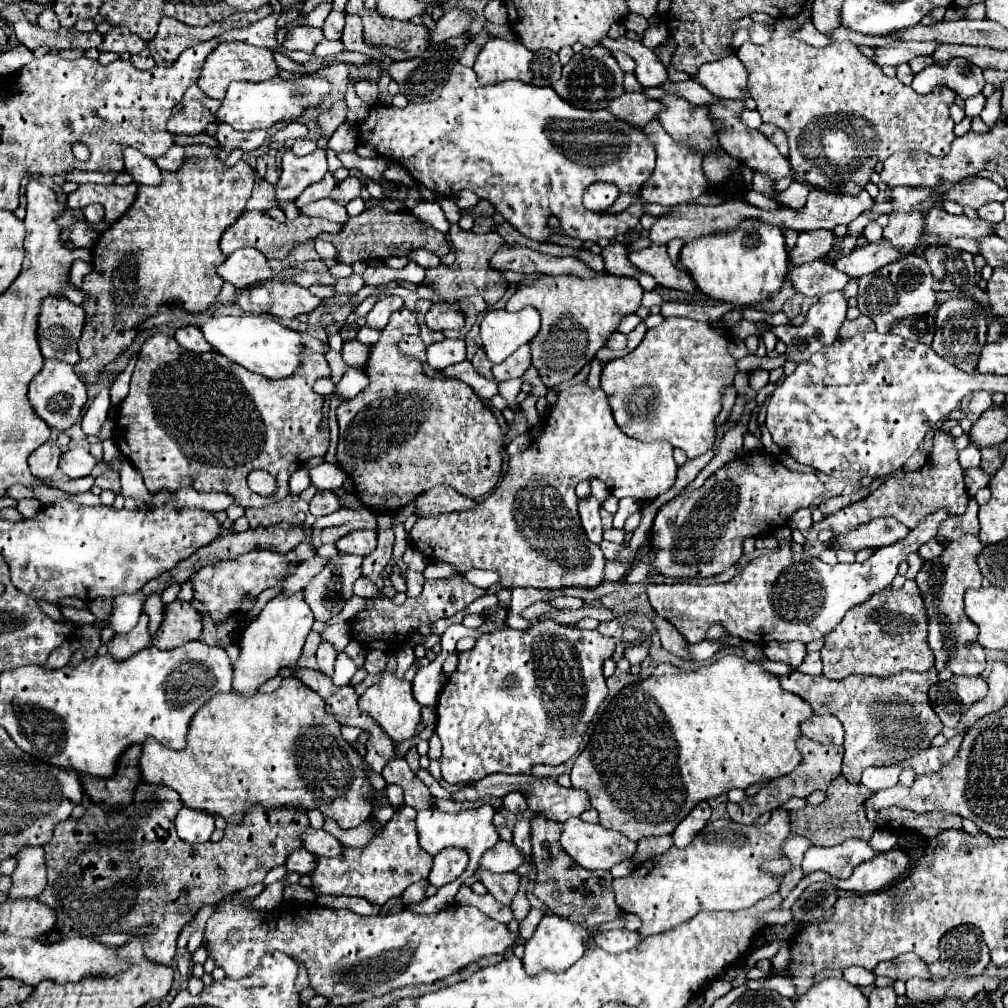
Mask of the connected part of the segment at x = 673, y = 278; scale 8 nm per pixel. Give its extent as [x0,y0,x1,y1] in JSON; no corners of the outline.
[629,245,697,293]

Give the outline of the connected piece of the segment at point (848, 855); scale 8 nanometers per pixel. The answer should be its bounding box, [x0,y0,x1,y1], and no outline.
[803,839,879,879]

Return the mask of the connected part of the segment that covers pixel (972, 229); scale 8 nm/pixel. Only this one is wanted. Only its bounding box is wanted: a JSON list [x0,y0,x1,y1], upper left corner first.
[921,207,993,247]

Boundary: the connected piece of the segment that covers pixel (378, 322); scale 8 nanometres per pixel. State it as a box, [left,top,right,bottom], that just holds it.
[366,295,403,329]

